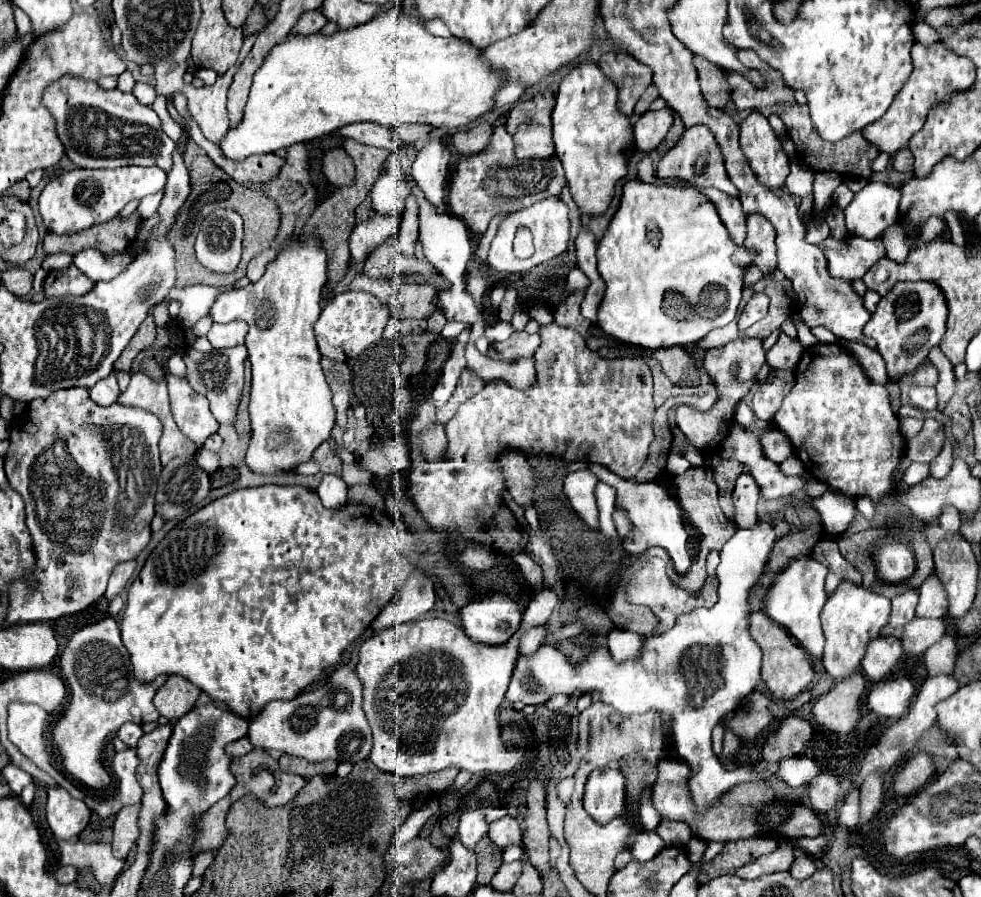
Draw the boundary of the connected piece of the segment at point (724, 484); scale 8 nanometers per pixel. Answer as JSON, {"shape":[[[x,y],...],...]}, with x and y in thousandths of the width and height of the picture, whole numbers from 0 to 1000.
{"shape":[[[735,513],[735,517],[727,524],[727,537],[733,542],[733,564],[741,577],[747,577],[747,560],[745,551],[749,544],[749,535],[757,528],[757,520],[753,515]]]}

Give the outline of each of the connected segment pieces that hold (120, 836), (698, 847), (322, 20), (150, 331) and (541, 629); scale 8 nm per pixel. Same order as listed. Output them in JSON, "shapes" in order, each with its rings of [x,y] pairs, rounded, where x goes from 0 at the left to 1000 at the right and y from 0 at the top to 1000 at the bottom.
{"shapes":[[[[142,896],[138,899],[127,899],[123,901],[123,905],[117,910],[117,921],[115,921],[115,952],[123,959],[129,957],[129,952],[134,950],[140,932],[142,932],[142,923],[140,923],[140,907],[142,907]]],[[[706,934],[702,941],[700,941],[700,950],[702,950],[702,959],[708,963],[715,954],[717,954],[717,950],[719,950],[719,943],[721,943],[721,939],[719,936],[715,936],[715,934]]],[[[319,11],[319,13],[311,13],[297,36],[299,38],[319,38],[319,36],[325,36],[331,27],[333,27],[333,20],[327,16],[327,11]]],[[[152,350],[152,355],[146,357],[146,361],[142,363],[142,368],[140,368],[138,375],[134,377],[131,386],[129,386],[129,388],[123,392],[123,397],[119,399],[117,412],[127,412],[127,415],[131,415],[134,404],[138,401],[138,397],[140,397],[144,390],[148,390],[150,386],[154,386],[156,379],[158,379],[158,361],[156,361],[156,352]]],[[[545,698],[545,700],[537,702],[537,705],[531,709],[531,713],[529,713],[529,729],[533,729],[533,731],[543,729],[543,727],[554,718],[556,705],[558,705],[556,698]]]]}

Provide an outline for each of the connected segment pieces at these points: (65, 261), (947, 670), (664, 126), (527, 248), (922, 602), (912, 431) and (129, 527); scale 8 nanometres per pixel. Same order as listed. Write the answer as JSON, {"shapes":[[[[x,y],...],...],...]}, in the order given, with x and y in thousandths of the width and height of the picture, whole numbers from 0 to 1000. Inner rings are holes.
{"shapes":[[[[52,283],[44,290],[46,301],[66,301],[74,294],[74,285],[70,283]]],[[[963,707],[959,711],[959,716],[951,718],[943,729],[943,745],[947,754],[955,754],[955,751],[971,751],[971,742],[973,742],[973,734],[976,734],[976,720],[973,713]]],[[[676,120],[670,125],[657,125],[645,138],[647,165],[651,169],[662,169],[662,167],[670,165],[672,158],[678,154],[684,136],[686,136],[686,123],[684,120]]],[[[529,254],[524,266],[523,279],[527,288],[541,288],[543,285],[543,263],[538,254]]],[[[949,640],[937,656],[935,687],[939,689],[961,689],[965,685],[965,662],[957,644]]],[[[916,464],[916,477],[918,477],[918,484],[923,488],[931,488],[941,475],[941,468],[937,466],[927,466],[927,464]]],[[[70,433],[70,435],[58,435],[54,437],[48,446],[44,448],[32,448],[30,450],[30,466],[32,473],[28,473],[28,455],[21,464],[13,467],[11,477],[9,477],[9,502],[7,502],[7,520],[5,520],[5,528],[7,535],[11,540],[11,544],[15,548],[21,551],[23,560],[25,560],[25,573],[28,573],[28,589],[34,602],[34,620],[36,620],[36,633],[34,633],[34,642],[36,642],[36,651],[30,653],[25,647],[11,647],[7,651],[7,685],[5,691],[7,696],[25,696],[25,693],[48,693],[48,691],[56,691],[60,687],[68,687],[68,685],[76,685],[87,680],[91,673],[95,673],[99,667],[103,667],[107,662],[109,656],[109,647],[111,640],[115,635],[115,631],[123,624],[131,624],[138,622],[152,604],[154,600],[154,577],[158,575],[158,544],[160,544],[160,531],[164,528],[164,517],[162,517],[162,502],[160,502],[160,493],[164,486],[164,470],[158,462],[144,457],[144,455],[134,455],[134,453],[123,453],[123,450],[113,450],[113,453],[99,453],[93,444],[91,437],[87,433]]]]}

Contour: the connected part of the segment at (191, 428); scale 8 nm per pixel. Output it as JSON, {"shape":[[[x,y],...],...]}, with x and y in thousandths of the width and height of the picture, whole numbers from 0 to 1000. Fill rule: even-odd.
{"shape":[[[168,415],[168,421],[178,470],[182,473],[187,484],[191,484],[201,497],[205,497],[213,484],[219,484],[223,479],[223,473],[213,457],[213,448],[205,439],[201,439],[189,421],[176,419],[174,415]]]}

